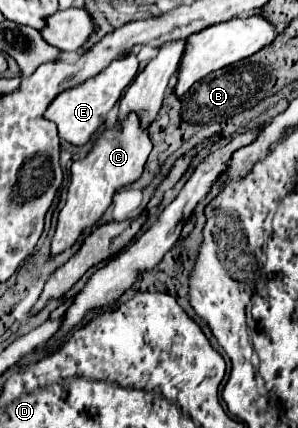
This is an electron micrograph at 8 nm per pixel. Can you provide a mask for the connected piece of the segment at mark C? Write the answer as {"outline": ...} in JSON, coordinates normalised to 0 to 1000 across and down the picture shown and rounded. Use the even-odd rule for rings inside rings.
{"outline":[[[446,264],[426,269],[426,278],[393,283],[379,297],[359,297],[352,306],[326,311],[305,353],[238,386],[238,428],[225,442],[218,484],[198,493],[198,521],[171,568],[171,596],[198,596],[225,577],[238,577],[285,530],[305,530],[339,512],[352,488],[372,479],[386,446],[473,414],[500,357],[500,311],[473,301],[466,273]]]}

